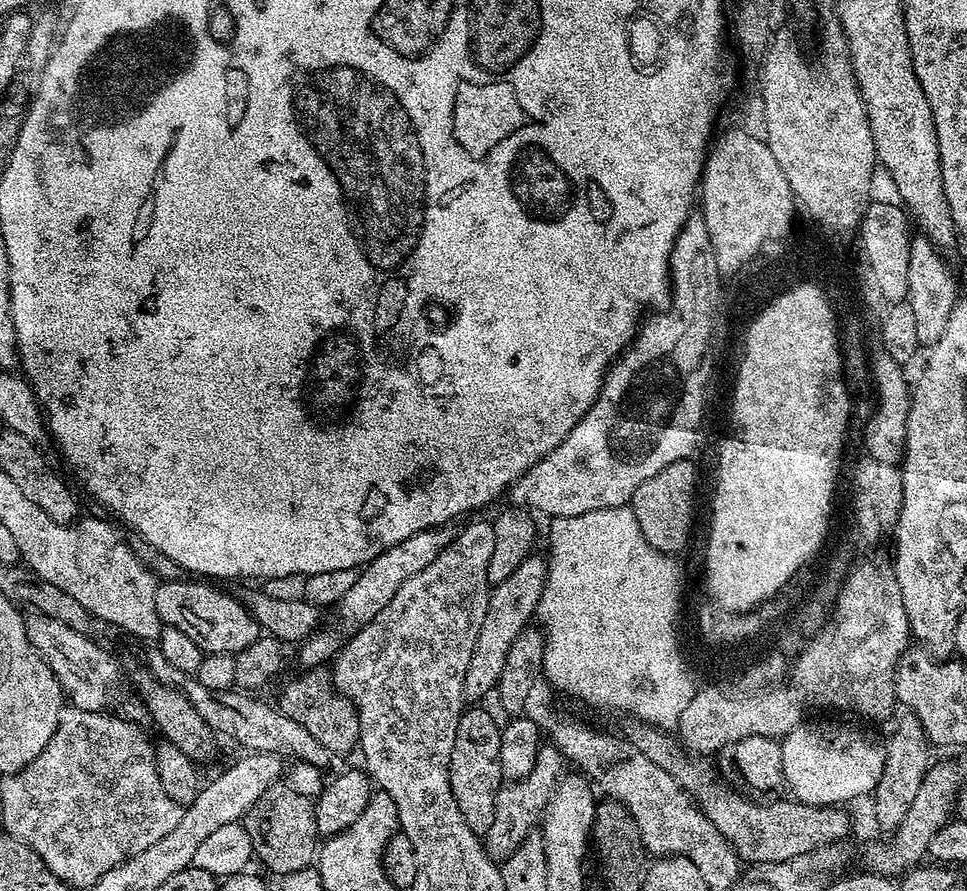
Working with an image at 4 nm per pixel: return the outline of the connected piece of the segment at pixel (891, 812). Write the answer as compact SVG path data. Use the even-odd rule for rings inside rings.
M904 714L900 720L900 736L892 736L888 744L883 745L884 749L884 769L882 778L876 783L876 791L872 804L872 812L876 815L876 824L881 828L881 833L891 834L906 818L914 798L918 795L918 786L922 786L922 778L926 778L928 769L933 763L933 749L930 741L924 735L923 728L911 715Z

